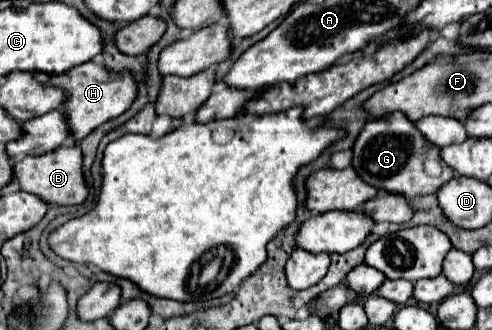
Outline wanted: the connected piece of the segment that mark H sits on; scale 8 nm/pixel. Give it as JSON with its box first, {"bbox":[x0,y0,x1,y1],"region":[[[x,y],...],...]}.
{"bbox":[50,62,138,140],"region":[[[86,62],[82,66],[76,66],[74,70],[68,70],[66,74],[50,76],[50,86],[62,86],[66,92],[66,116],[70,122],[70,132],[76,140],[86,138],[92,130],[96,130],[100,124],[124,114],[134,100],[138,98],[138,82],[130,70],[120,72],[108,72],[104,64]]]}

